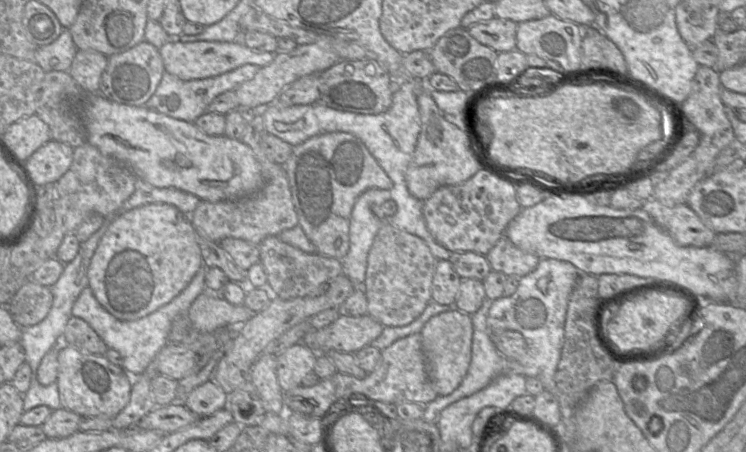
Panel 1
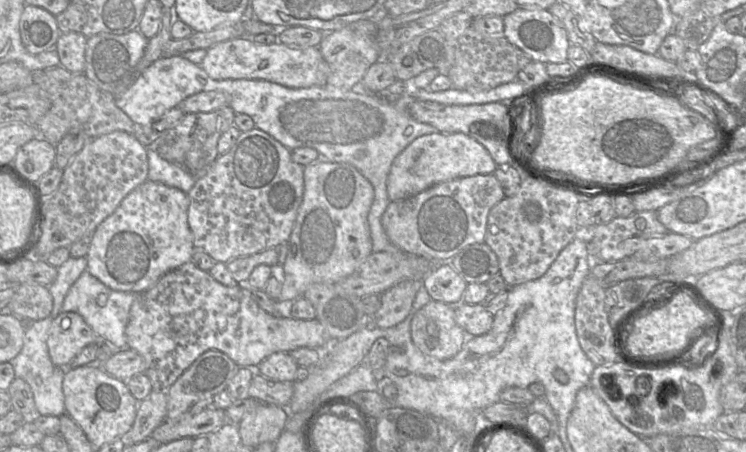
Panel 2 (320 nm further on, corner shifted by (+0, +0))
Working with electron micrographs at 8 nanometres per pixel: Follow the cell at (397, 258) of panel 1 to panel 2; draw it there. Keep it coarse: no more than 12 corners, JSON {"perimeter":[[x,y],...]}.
{"perimeter":[[403,281],[380,295],[377,326],[408,316],[421,282]]}

